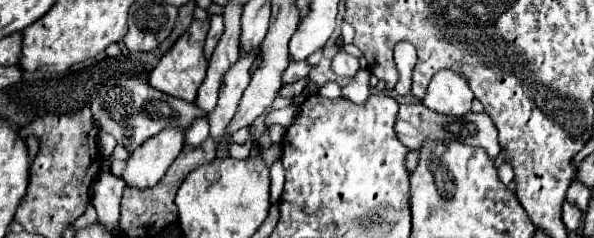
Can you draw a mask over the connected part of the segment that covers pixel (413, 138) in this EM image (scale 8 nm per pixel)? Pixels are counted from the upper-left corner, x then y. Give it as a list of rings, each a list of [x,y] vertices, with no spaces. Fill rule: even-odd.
[[[422,103],[414,105],[400,105],[398,119],[396,119],[396,133],[398,139],[408,147],[408,149],[418,149],[424,145],[424,141],[440,143],[440,141],[458,141],[458,143],[468,143],[474,147],[486,149],[490,157],[498,157],[500,153],[500,143],[498,143],[498,131],[494,121],[488,117],[488,113],[466,113],[462,117],[448,117],[440,115]]]

